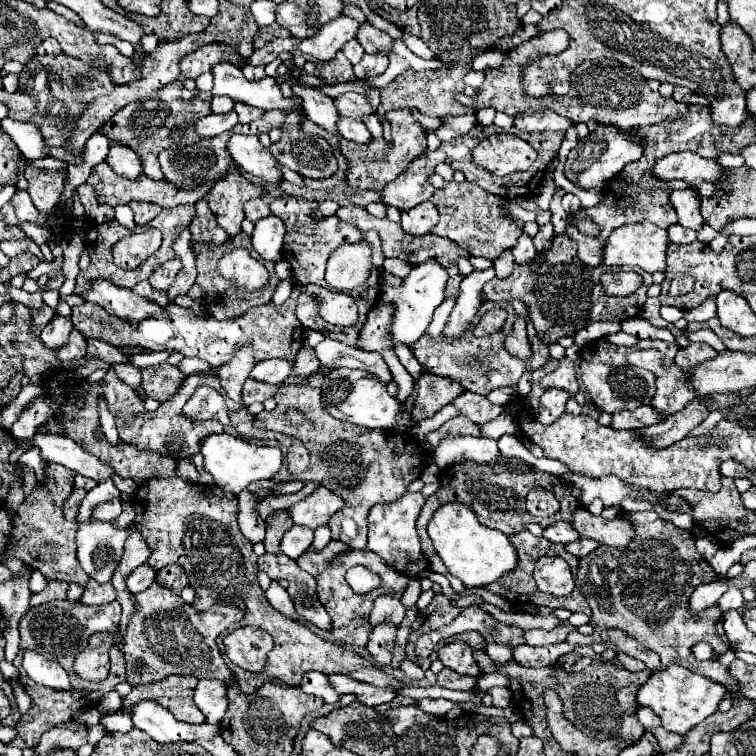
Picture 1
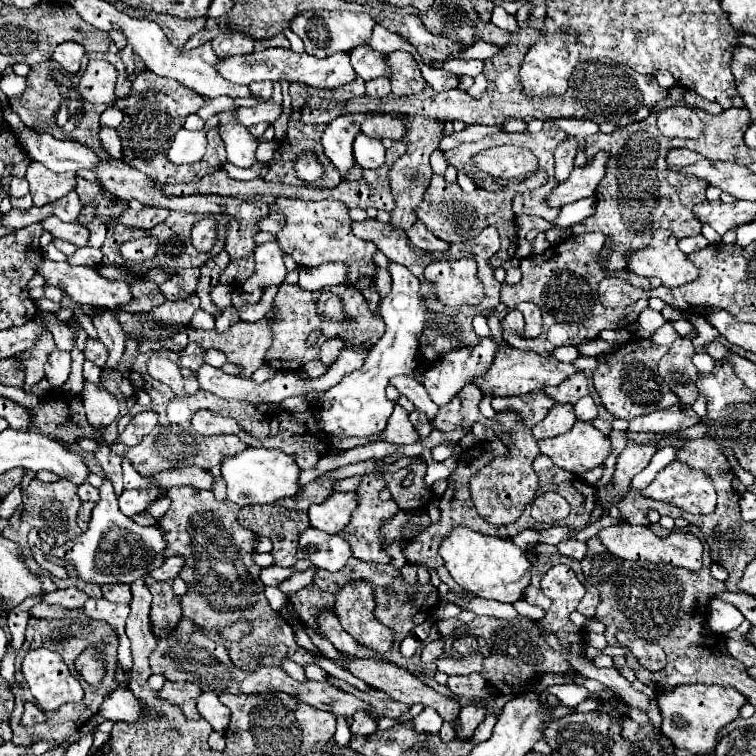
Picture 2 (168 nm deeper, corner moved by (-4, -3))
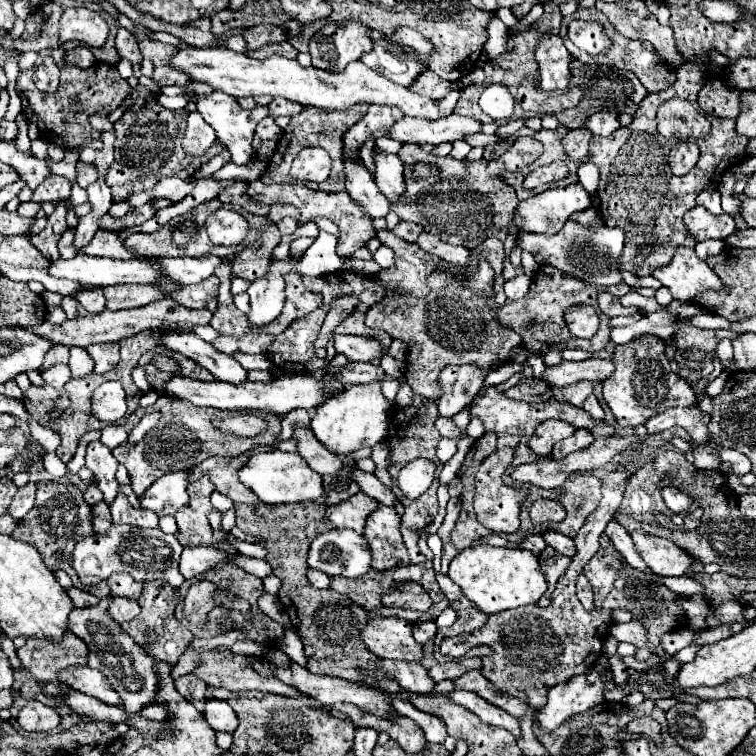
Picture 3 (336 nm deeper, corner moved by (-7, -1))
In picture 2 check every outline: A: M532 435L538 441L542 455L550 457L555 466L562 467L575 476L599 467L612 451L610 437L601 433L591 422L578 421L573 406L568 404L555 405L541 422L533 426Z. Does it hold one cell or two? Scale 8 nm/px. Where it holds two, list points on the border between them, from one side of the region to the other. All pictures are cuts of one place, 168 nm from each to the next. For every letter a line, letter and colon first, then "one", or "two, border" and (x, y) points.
A: two, border (577, 420), (569, 431), (541, 439), (538, 442)

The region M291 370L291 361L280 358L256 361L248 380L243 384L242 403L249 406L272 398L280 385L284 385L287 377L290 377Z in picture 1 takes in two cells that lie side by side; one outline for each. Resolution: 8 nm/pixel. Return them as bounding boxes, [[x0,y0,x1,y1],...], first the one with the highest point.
[[248,358,291,385],[242,379,280,406]]

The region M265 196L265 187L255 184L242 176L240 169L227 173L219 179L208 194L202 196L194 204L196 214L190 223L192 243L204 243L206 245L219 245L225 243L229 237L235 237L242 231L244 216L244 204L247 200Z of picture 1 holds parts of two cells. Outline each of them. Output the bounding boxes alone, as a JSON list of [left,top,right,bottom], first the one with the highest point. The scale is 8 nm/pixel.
[[208,169,264,237],[190,194,230,244]]

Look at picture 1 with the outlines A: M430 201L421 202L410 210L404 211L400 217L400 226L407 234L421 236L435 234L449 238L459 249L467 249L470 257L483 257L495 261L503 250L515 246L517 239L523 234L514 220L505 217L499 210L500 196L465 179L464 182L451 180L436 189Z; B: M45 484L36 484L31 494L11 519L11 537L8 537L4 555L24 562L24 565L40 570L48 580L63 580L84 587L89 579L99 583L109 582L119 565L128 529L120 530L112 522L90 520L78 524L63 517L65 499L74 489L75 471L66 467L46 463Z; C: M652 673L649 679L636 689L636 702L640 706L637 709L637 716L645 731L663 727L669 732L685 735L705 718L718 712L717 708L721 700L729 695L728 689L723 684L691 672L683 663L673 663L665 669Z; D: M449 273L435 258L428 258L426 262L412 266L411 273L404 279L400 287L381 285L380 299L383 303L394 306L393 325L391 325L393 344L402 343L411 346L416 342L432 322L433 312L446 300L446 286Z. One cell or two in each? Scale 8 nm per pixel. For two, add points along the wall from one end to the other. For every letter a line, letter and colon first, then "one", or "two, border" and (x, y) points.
A: two, border (429, 201), (434, 203), (438, 212), (437, 221), (430, 229), (431, 232)
B: two, border (78, 524), (75, 535), (76, 559), (89, 578)
C: two, border (640, 707), (648, 708), (659, 719), (661, 726)
D: one

